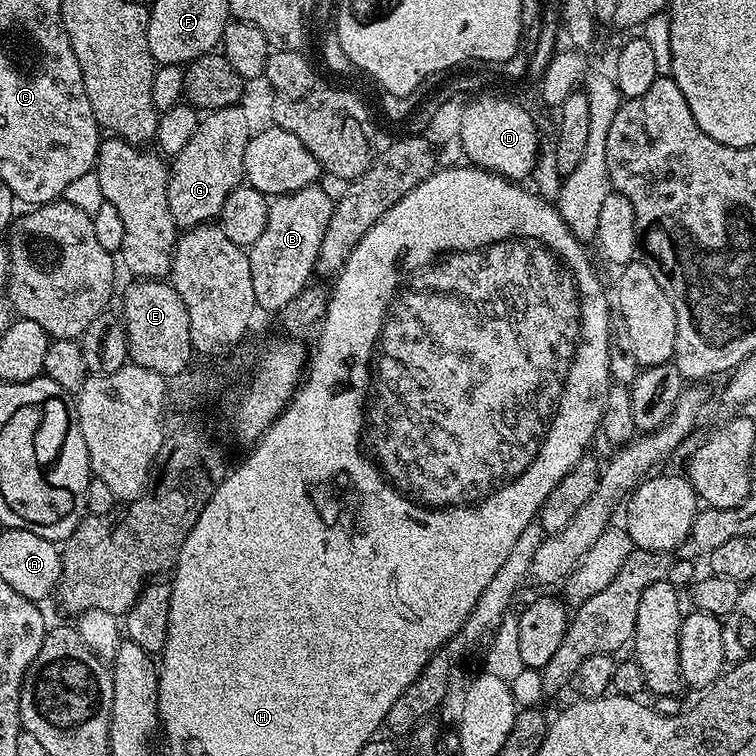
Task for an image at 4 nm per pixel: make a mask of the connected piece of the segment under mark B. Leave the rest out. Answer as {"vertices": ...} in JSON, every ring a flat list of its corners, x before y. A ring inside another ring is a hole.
{"vertices":[[320,187,303,188,285,196,271,197,266,230,262,230,262,238,247,249,257,309,264,311,265,308,272,314,279,313,280,308,294,298,294,294,309,287,334,205,333,197,328,197,327,190]]}

